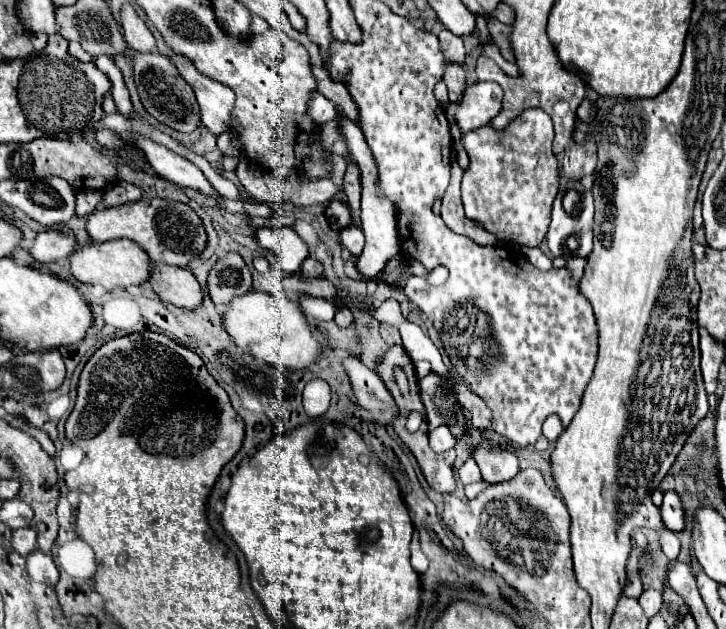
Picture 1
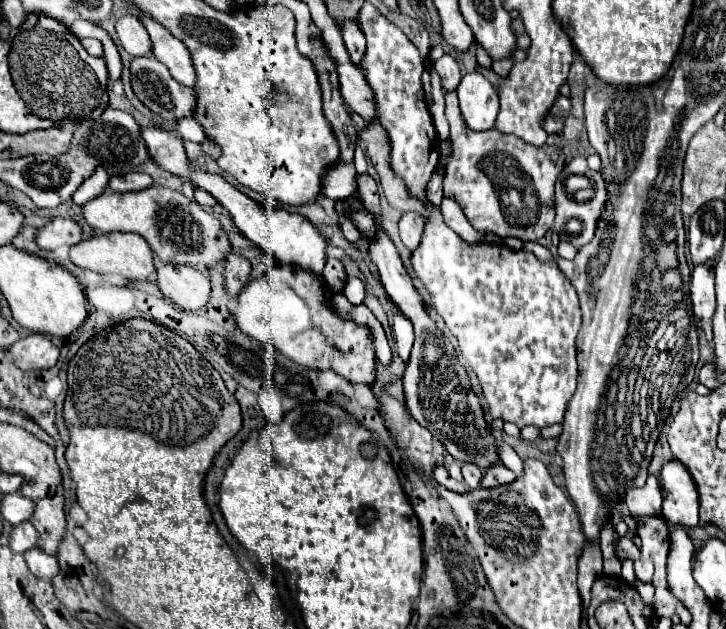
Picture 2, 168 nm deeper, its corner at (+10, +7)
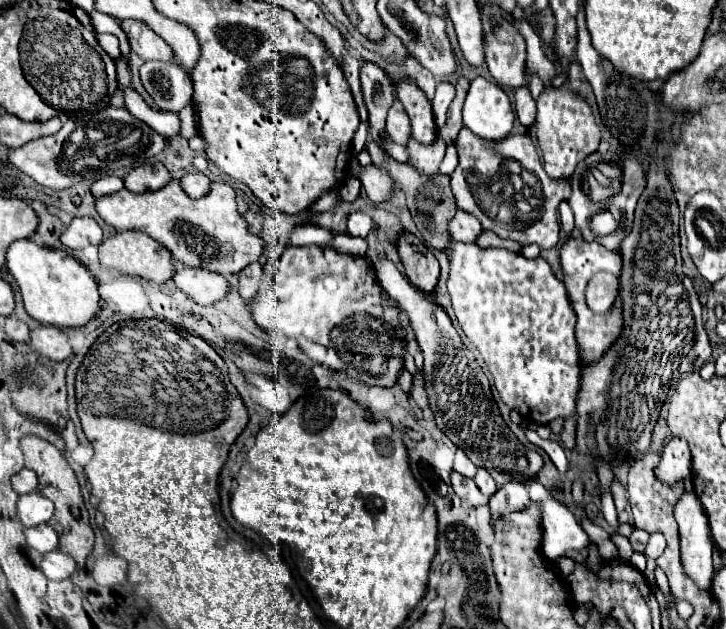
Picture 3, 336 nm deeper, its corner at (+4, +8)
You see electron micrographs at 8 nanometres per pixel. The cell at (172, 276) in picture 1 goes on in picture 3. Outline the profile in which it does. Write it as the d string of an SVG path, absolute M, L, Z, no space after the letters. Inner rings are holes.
M185 267L173 275L173 281L189 297L201 299L201 305L221 301L229 291L229 283L225 281L225 277L219 273L211 273L207 269Z

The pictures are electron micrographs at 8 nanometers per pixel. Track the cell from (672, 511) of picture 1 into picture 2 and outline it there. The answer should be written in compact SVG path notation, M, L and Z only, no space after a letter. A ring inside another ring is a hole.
M679 458L669 460L661 470L661 486L667 490L663 500L663 514L673 524L687 528L699 524L699 494L693 484L693 476Z

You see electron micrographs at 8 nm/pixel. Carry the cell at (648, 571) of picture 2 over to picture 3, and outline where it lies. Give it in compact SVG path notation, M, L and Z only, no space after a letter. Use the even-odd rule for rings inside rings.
M651 535L647 549L645 549L645 557L647 559L659 559L665 551L665 539L661 535Z

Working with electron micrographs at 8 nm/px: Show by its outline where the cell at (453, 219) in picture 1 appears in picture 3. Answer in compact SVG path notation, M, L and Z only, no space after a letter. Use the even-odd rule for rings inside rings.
M457 209L457 215L449 221L449 237L451 241L461 241L461 243L473 243L477 239L477 235L483 231L479 219L475 219L473 215Z

